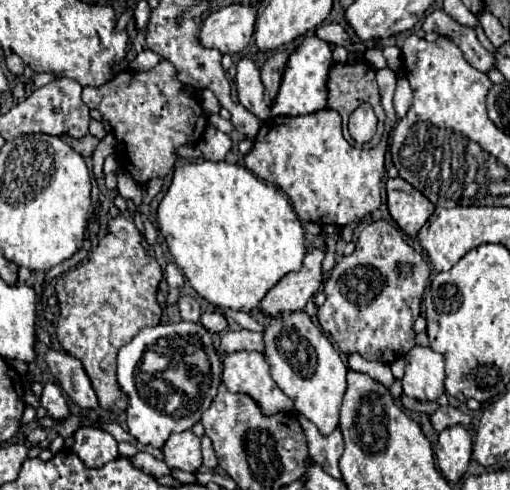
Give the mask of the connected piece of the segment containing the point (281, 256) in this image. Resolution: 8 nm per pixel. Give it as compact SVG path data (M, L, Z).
M225 160L179 166L157 208L157 224L195 292L223 308L253 312L283 276L301 270L307 254L303 226L287 196Z

